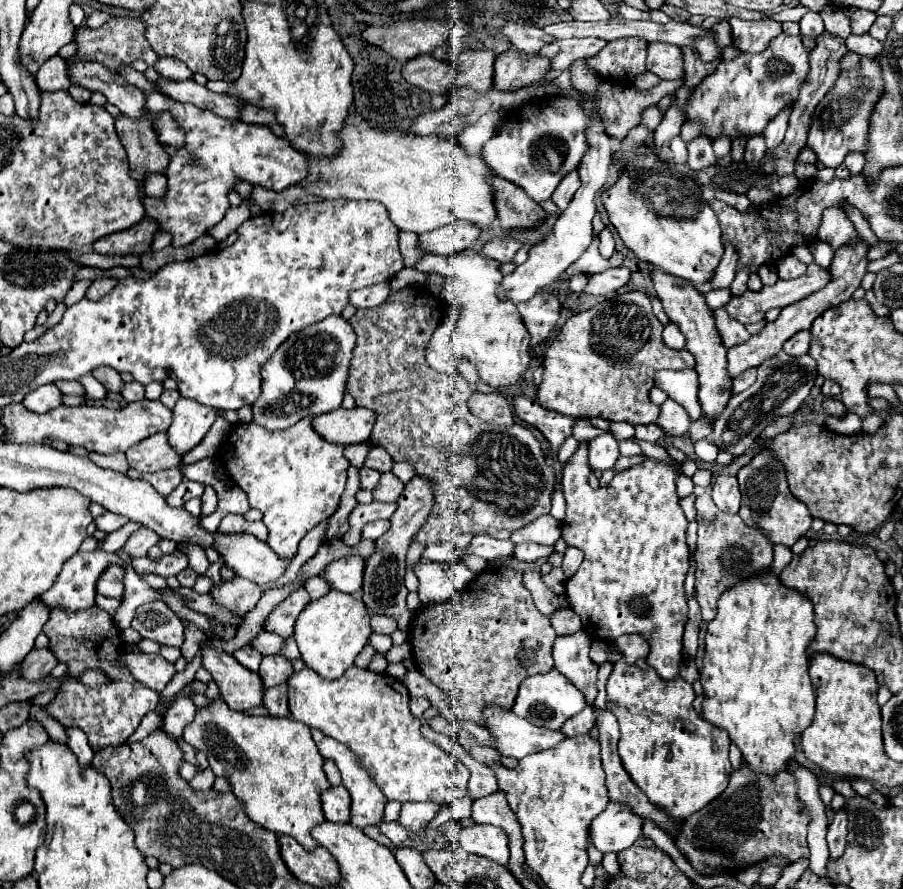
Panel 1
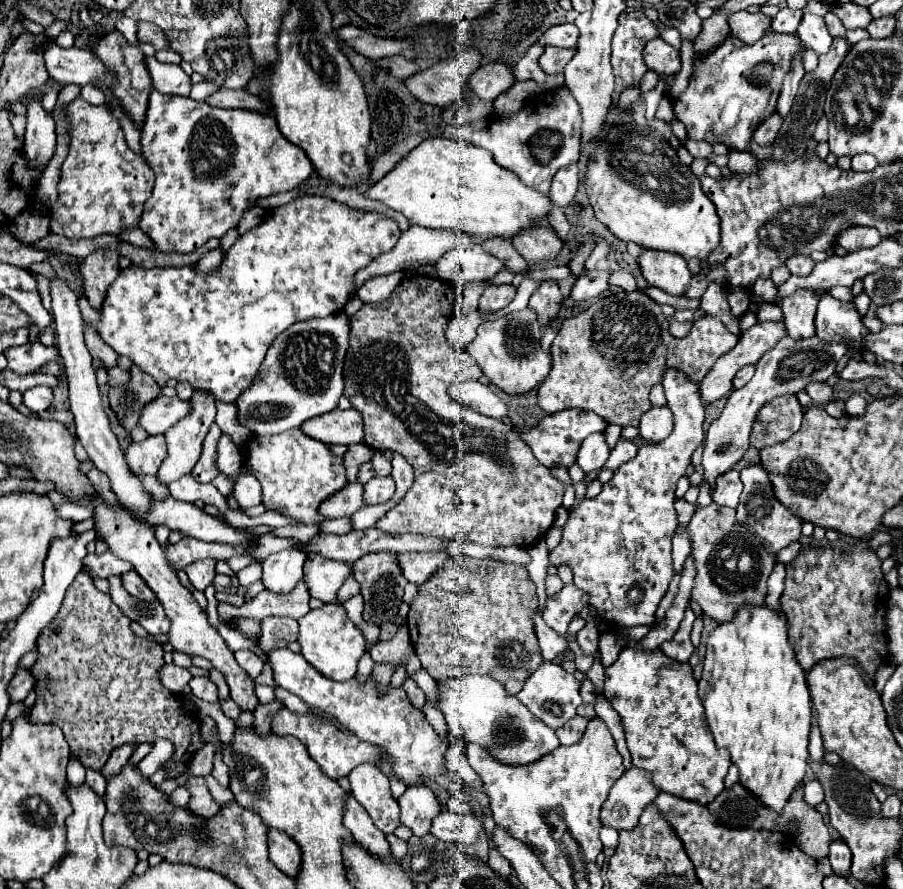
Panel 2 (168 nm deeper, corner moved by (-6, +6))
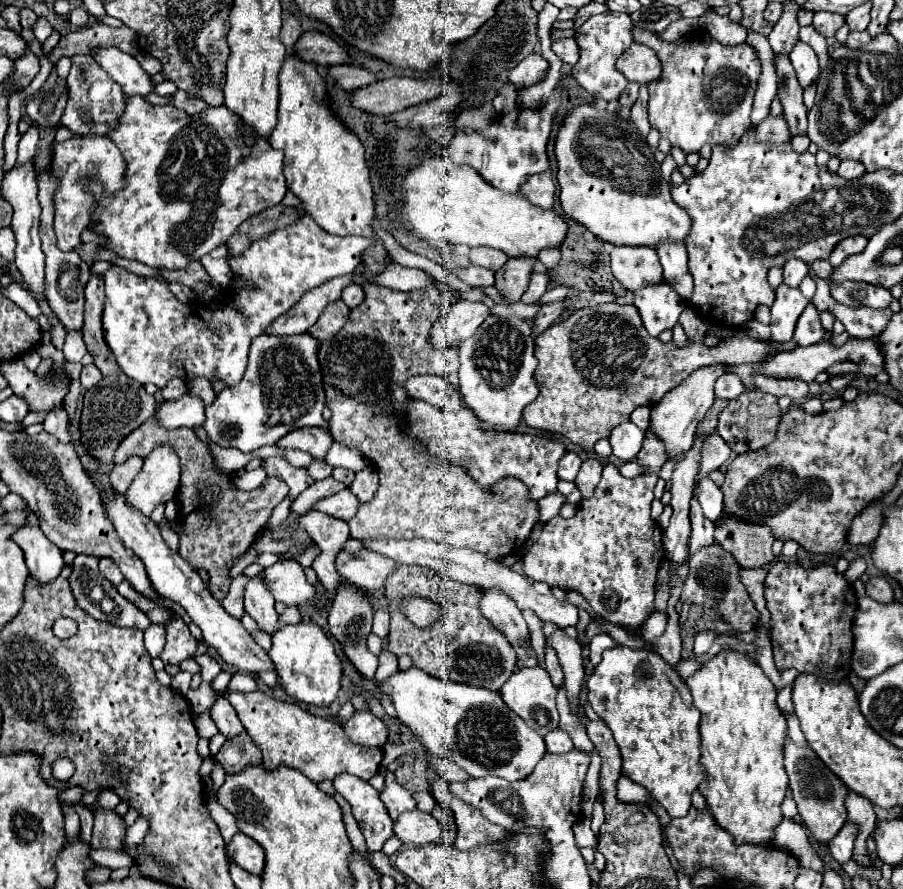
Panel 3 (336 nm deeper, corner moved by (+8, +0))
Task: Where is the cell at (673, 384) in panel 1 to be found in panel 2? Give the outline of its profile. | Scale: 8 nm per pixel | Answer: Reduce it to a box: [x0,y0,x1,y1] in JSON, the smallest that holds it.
[548,369,704,627]

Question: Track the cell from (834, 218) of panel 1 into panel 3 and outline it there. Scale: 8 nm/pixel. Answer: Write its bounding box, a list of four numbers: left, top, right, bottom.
[830,235,868,267]

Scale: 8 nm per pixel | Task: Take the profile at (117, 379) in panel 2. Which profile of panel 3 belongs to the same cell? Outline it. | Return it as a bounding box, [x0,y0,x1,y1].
[80,365,102,389]

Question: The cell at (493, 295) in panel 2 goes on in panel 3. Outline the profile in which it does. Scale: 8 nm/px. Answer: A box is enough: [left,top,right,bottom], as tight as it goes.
[430,301,490,349]

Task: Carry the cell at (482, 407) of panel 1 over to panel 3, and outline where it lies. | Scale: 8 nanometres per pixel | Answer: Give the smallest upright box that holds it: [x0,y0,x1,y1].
[406,375,464,411]

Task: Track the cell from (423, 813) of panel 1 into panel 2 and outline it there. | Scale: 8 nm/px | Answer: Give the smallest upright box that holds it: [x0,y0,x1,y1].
[398,785,440,837]

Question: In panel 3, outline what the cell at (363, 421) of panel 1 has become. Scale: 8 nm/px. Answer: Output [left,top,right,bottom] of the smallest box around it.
[276,427,334,459]

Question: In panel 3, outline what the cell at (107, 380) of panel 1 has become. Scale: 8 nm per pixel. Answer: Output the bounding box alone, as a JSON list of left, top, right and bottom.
[38,173,90,331]

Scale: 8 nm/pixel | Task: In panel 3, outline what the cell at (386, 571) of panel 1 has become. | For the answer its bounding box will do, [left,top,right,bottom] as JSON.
[328,581,378,679]

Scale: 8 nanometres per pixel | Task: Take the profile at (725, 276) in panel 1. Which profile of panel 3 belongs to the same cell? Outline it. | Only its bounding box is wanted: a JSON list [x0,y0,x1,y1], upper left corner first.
[633,283,684,337]

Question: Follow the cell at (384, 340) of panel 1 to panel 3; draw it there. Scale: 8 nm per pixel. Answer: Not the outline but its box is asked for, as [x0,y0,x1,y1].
[318,283,540,559]

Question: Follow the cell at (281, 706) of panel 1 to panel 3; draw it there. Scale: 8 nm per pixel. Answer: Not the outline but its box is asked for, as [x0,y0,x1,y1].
[216,731,262,773]

